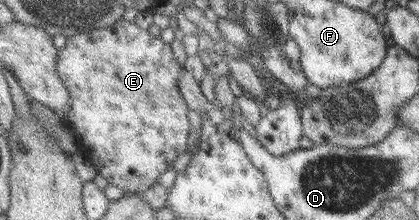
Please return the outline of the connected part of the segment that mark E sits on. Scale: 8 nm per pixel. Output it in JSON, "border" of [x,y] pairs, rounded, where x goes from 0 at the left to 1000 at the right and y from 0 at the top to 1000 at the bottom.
{"border":[[[294,86],[258,127],[162,173],[160,200],[138,241],[141,336],[174,445],[155,545],[186,609],[205,727],[260,818],[260,836],[298,859],[303,882],[339,882],[375,836],[384,795],[413,759],[427,705],[456,668],[456,495],[427,405],[427,355],[439,309],[418,255],[408,200],[394,200],[332,109]]]}

